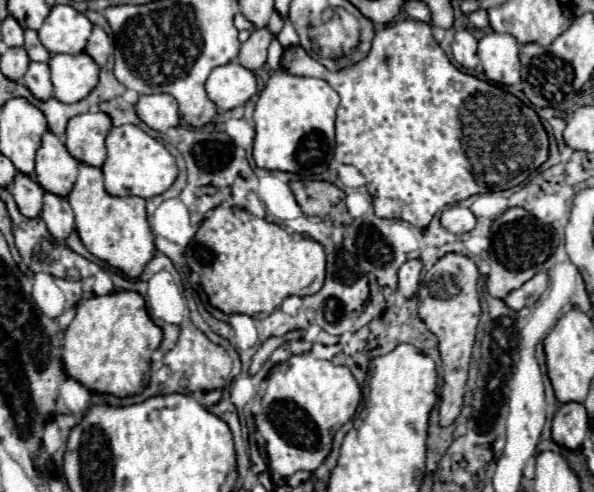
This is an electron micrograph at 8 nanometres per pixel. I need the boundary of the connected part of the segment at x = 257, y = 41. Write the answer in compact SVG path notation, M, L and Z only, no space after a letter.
M267 27L255 29L251 33L251 37L241 45L241 51L239 51L241 65L249 67L251 71L263 67L265 59L267 59L267 49L269 49L273 39L275 39L275 35Z

